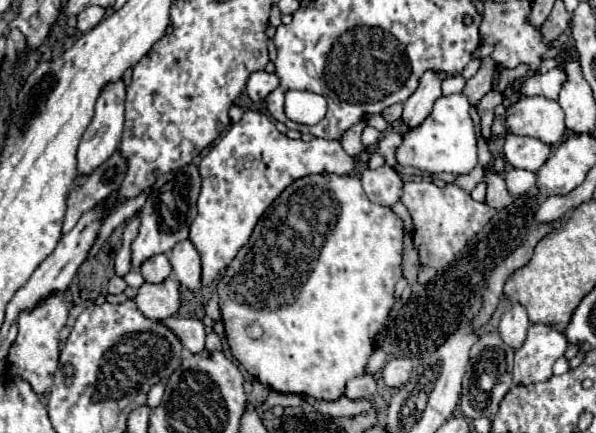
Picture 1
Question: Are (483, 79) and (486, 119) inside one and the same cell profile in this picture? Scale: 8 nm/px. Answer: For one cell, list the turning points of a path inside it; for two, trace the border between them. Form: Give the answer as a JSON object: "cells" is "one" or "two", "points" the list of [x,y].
{"cells":"two","points":[[476,106],[479,104],[479,101],[481,101],[481,99],[487,93],[489,93],[489,91],[493,90]]}

